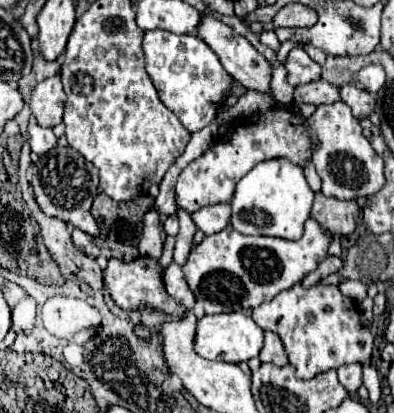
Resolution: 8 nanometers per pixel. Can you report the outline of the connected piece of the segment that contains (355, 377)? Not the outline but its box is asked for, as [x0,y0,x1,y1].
[337,363,361,395]

